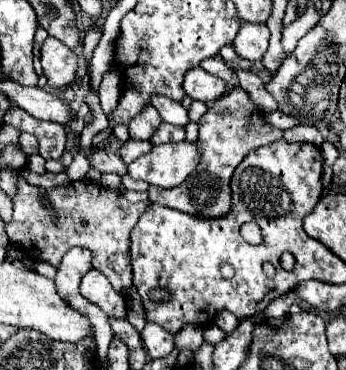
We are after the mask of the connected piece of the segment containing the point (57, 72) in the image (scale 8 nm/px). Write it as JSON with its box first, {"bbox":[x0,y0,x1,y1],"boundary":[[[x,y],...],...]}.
{"bbox":[40,37,78,89],"boundary":[[[48,37],[42,45],[40,55],[44,75],[52,89],[66,89],[74,83],[78,69],[76,53],[70,51],[62,41],[58,41],[56,37]]]}

